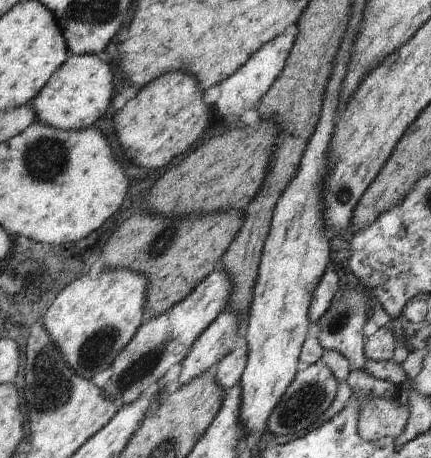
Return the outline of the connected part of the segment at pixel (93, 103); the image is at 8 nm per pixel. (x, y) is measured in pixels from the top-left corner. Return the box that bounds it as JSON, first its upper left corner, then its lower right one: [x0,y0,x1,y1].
[30,54,117,130]

